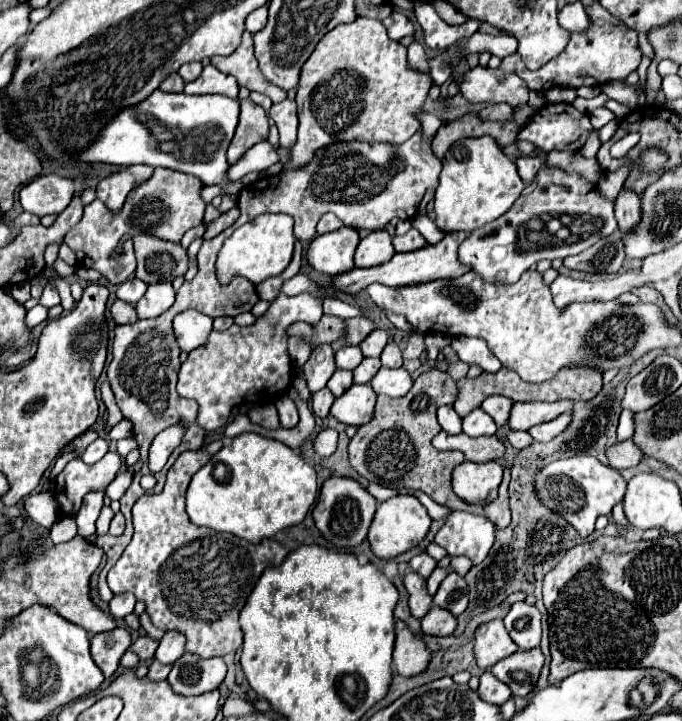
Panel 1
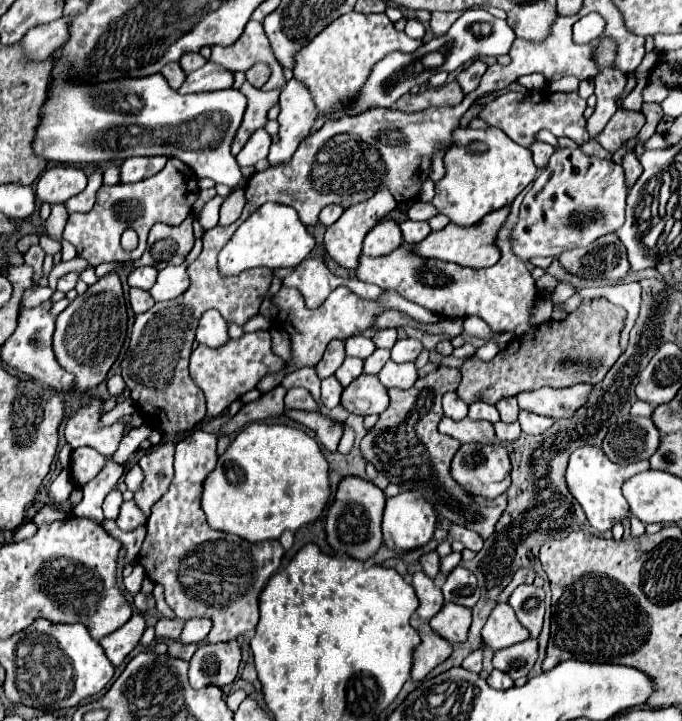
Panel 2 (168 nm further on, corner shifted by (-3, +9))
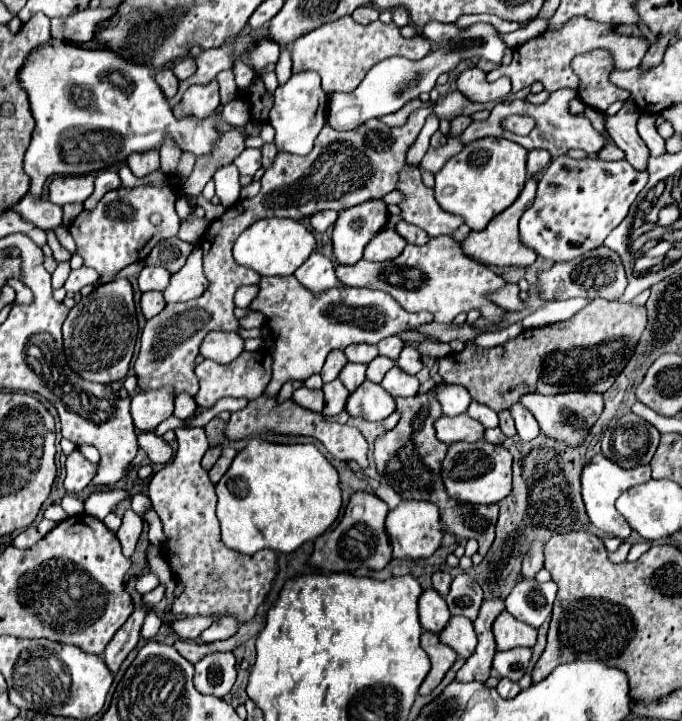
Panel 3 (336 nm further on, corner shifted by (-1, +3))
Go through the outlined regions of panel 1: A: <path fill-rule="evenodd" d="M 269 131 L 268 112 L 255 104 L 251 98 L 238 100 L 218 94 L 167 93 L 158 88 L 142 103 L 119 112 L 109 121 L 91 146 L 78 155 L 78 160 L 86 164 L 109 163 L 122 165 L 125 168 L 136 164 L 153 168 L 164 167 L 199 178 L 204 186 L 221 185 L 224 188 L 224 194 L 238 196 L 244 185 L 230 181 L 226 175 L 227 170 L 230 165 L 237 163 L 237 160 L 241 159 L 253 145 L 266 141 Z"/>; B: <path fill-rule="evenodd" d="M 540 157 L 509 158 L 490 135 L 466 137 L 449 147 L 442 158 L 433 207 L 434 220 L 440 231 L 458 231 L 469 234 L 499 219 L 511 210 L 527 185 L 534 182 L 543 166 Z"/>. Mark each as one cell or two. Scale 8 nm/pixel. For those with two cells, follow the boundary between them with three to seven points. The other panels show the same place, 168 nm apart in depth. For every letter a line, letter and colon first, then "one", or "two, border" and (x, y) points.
A: two, border (239, 100), (237, 124), (225, 153), (225, 158), (230, 164)
B: two, border (513, 159), (516, 170), (526, 185)

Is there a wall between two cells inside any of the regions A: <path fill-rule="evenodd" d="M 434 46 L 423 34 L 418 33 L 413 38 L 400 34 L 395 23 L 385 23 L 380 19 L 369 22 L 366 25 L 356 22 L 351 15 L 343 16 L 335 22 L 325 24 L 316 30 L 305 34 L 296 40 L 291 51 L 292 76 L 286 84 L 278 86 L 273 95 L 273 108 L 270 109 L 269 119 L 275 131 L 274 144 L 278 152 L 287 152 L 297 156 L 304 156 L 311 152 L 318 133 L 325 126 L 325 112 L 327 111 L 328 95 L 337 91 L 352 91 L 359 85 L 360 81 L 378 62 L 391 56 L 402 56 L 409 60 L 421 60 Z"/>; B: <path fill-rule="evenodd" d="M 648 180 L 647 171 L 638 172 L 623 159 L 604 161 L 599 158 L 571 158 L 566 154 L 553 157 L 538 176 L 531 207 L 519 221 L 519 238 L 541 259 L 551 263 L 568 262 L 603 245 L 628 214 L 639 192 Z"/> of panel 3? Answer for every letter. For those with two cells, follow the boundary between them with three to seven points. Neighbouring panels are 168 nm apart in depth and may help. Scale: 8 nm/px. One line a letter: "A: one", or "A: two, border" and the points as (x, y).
A: two, border (293, 73), (308, 70), (314, 71), (320, 78), (321, 89), (327, 95)
B: one

